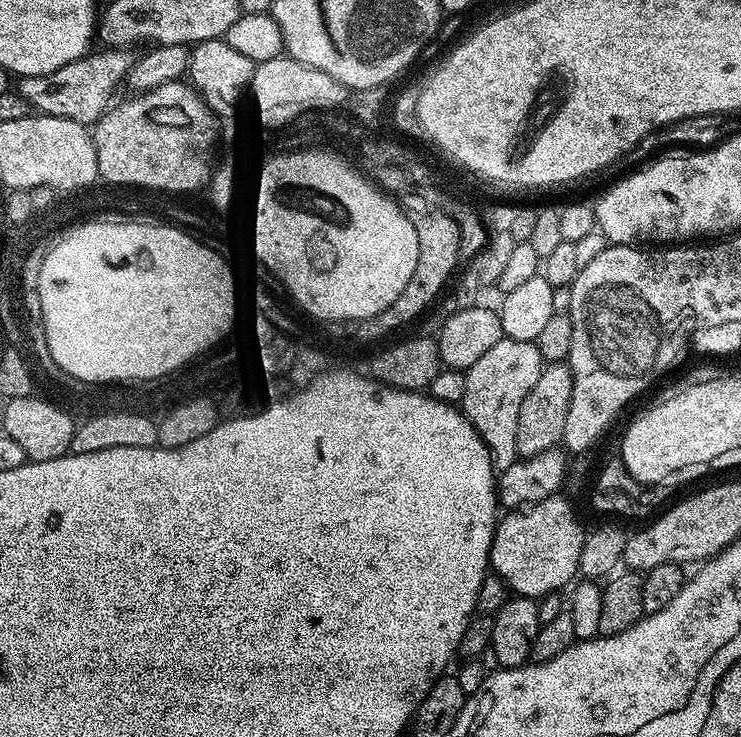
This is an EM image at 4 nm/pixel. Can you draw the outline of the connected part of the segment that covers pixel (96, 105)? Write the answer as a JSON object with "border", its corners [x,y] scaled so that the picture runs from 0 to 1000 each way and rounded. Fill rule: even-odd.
{"border":[[[147,65],[135,68],[140,71],[120,69],[117,76],[105,79],[78,95],[73,95],[66,103],[35,103],[26,110],[24,126],[35,138],[40,138],[50,153],[72,157],[73,160],[89,160],[94,166],[105,166],[115,171],[128,170],[130,164],[140,156],[147,145],[146,134],[151,130],[151,123],[161,114],[166,115],[173,107],[173,96],[178,94],[181,76],[170,65]]]}

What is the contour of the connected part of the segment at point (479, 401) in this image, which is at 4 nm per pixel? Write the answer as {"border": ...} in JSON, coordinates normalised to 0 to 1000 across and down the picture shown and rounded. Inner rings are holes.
{"border":[[[677,459],[640,491],[626,505],[629,513],[629,529],[623,544],[623,558],[642,582],[645,589],[656,600],[656,605],[664,617],[665,631],[671,636],[687,635],[699,621],[699,556],[704,556],[704,545],[715,529],[721,529],[721,518],[726,518],[730,502],[737,490],[729,480],[729,472],[717,461],[687,461]]]}

